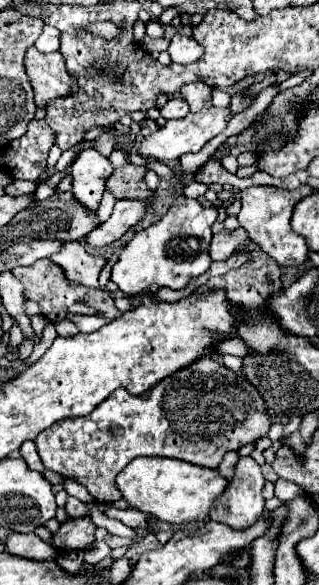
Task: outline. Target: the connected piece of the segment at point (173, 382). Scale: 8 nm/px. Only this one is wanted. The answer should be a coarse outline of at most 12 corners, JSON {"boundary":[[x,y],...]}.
{"boundary":[[211,356],[37,438],[97,502],[137,456],[217,468],[267,436],[251,382]]}

